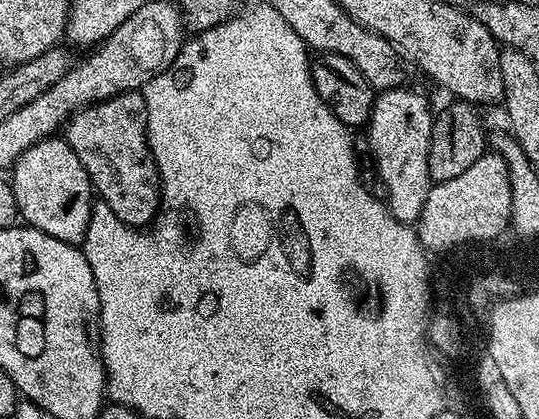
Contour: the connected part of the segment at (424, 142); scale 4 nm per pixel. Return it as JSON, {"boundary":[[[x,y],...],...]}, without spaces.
{"boundary":[[[406,87],[387,88],[375,95],[368,131],[370,148],[374,151],[374,164],[386,187],[385,203],[401,224],[413,225],[432,187],[428,170],[428,146],[435,113],[430,112],[429,102],[420,93]]]}

